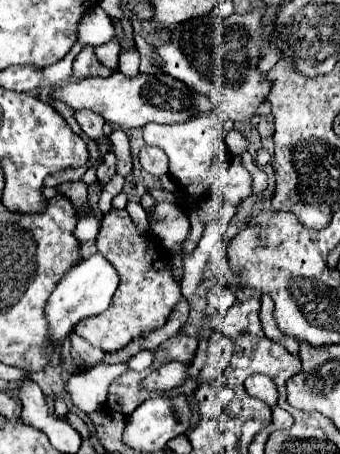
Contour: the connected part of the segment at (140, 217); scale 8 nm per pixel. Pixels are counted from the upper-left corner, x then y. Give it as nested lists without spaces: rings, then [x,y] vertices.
[[[129,201],[126,210],[129,212],[132,221],[140,231],[149,231],[147,214],[139,202]]]

